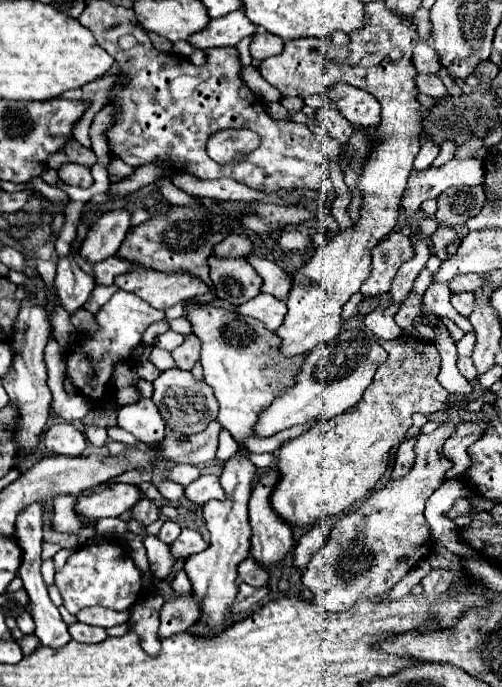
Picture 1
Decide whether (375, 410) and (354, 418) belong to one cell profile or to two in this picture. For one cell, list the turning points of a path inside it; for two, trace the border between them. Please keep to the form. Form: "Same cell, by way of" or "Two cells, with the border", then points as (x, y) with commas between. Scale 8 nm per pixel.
Same cell, by way of (364, 416)

